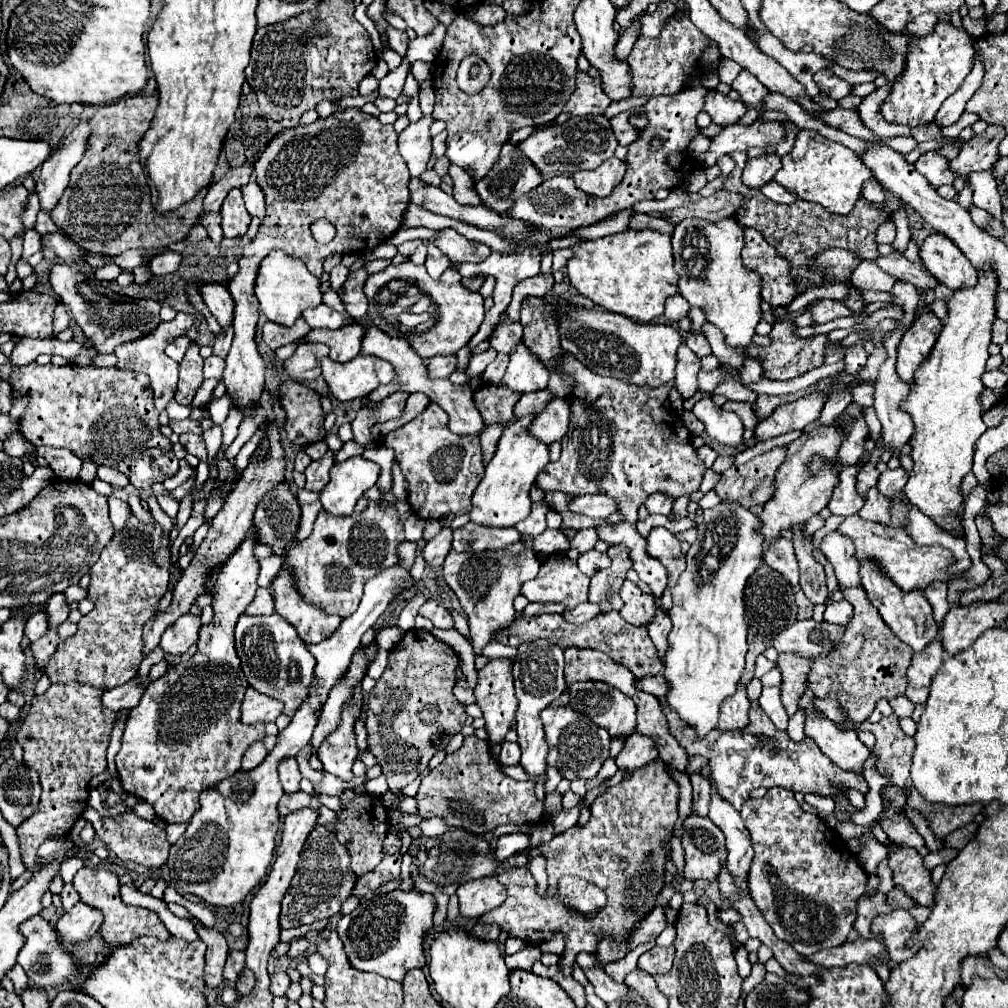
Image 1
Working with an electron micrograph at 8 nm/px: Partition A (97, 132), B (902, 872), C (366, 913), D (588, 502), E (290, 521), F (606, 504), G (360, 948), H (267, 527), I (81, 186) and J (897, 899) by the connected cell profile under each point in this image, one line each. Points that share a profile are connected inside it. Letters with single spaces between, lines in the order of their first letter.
A I
B
C G
D F
E H
J

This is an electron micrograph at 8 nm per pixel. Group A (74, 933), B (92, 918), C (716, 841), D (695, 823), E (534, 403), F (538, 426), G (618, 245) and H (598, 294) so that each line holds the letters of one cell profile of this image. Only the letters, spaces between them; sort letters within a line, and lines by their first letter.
A B
C D
E
F
G H

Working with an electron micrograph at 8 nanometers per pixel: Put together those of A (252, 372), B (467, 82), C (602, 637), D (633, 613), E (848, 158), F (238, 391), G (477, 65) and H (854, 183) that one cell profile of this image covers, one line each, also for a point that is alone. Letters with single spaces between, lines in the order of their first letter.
A F
B G
C
D
E H

